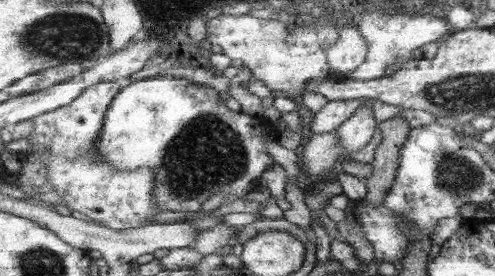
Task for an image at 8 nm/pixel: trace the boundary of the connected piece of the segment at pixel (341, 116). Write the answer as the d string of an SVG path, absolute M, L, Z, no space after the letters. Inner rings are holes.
M361 99L329 101L322 111L315 114L312 131L317 135L335 132L347 119L354 117L364 103Z

